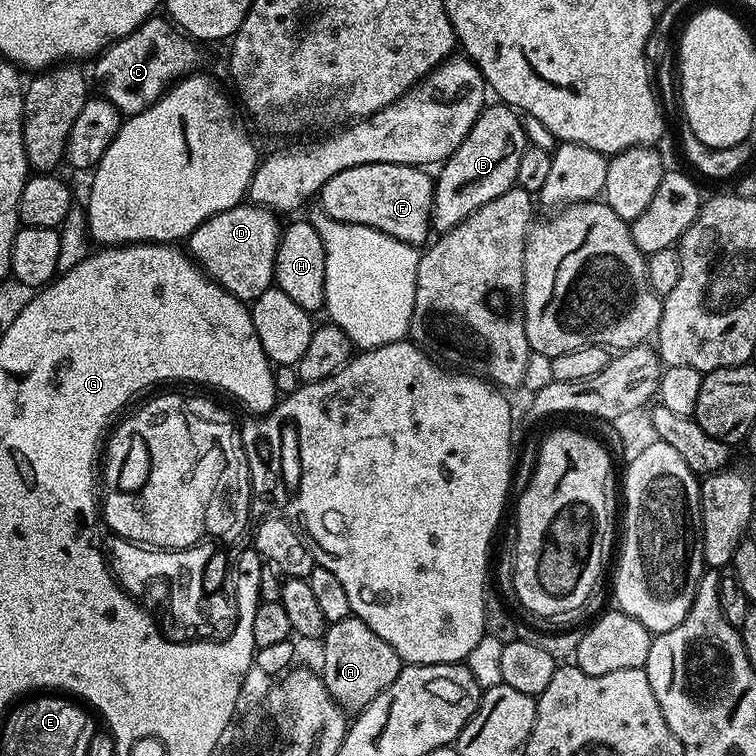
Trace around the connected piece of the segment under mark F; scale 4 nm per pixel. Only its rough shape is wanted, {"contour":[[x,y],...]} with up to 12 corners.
{"contour":[[410,164],[334,174],[330,218],[413,246],[433,235],[434,180]]}

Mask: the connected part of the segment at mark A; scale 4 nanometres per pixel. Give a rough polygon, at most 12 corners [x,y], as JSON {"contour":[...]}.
{"contour":[[349,615],[322,636],[326,690],[364,708],[400,655]]}

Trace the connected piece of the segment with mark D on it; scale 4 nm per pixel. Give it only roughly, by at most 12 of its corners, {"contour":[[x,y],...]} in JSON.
{"contour":[[241,202],[198,226],[193,260],[239,300],[274,284],[282,224]]}

